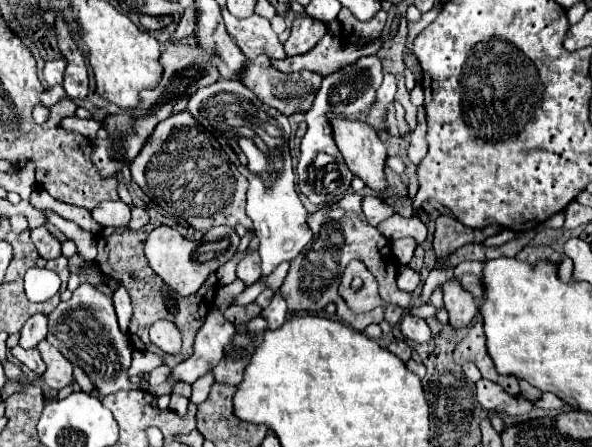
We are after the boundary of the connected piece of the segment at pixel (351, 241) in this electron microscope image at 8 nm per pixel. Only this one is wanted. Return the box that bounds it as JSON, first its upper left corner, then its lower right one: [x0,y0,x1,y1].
[281,193,413,331]

